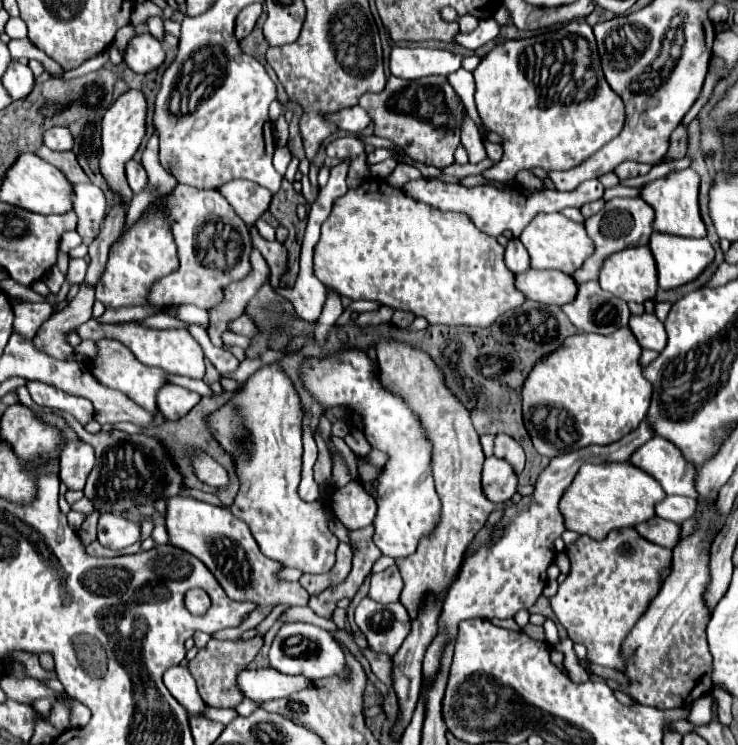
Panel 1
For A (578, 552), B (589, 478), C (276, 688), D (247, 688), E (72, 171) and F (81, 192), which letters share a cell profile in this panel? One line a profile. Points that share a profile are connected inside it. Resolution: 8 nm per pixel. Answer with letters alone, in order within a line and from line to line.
A
B
C D
E
F

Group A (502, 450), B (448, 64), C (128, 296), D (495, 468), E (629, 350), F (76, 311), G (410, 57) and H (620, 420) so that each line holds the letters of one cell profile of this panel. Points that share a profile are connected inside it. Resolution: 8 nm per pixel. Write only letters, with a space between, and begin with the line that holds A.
A
B G
C
D
E H
F

